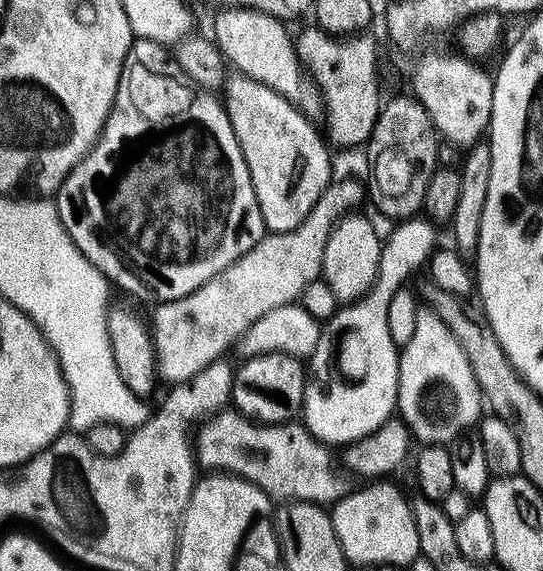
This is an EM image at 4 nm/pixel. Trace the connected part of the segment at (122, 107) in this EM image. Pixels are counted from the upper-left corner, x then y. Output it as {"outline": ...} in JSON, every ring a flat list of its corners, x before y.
{"outline":[[148,41,145,42,144,48,146,48,146,61,141,61,137,55,134,55,124,63,114,106,110,108,102,134,84,160,66,176,64,183,58,188,56,204,60,223,64,223,72,243,76,243,78,250,97,267,99,273,105,275,111,286,119,285,124,292,131,293,132,296,139,297,142,301,161,303,180,299,184,295,196,291,204,283,208,283,208,279,212,279,212,275,224,271,224,267,228,267,236,259,240,259,240,255,244,255,250,250,267,232,267,228,262,221,260,207,256,203,256,195,252,187,252,179,248,175,246,160,240,151,240,143,236,139,223,102,219,98,217,101,214,98,217,96,211,90,201,89,192,79,188,79,185,71,163,46,154,41]]}

